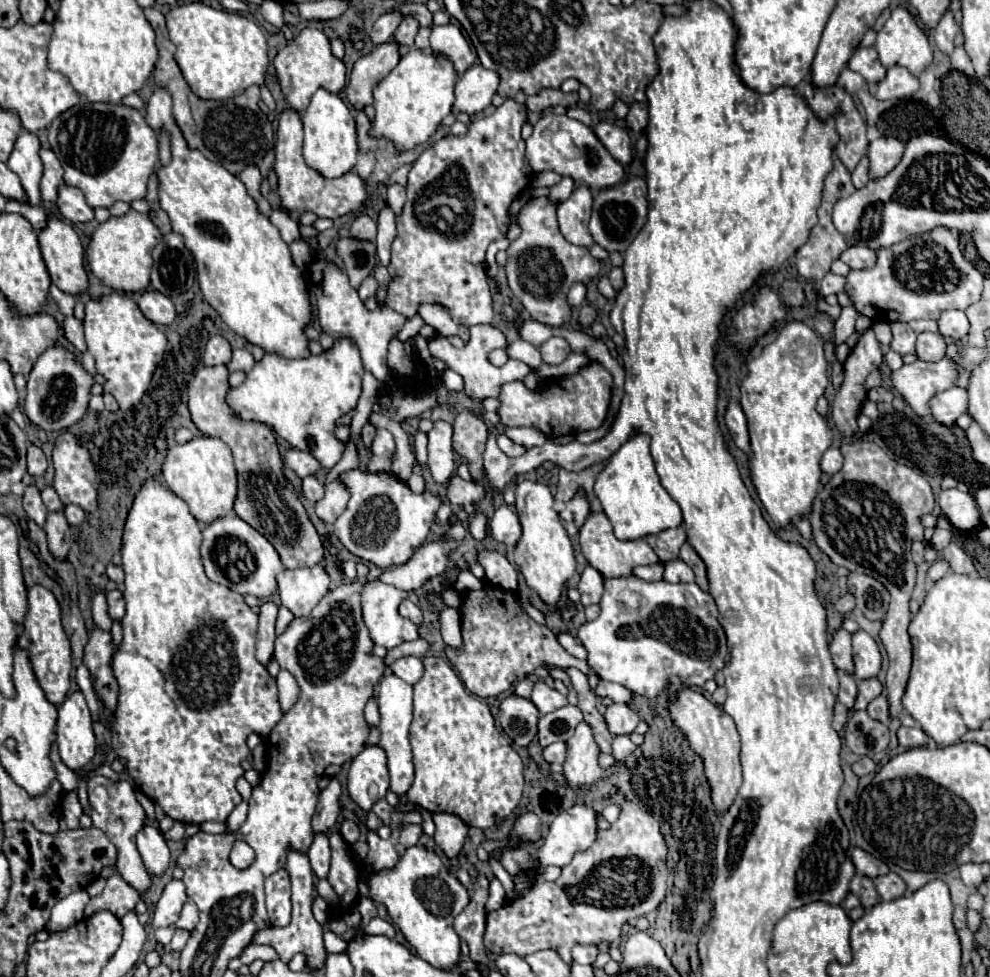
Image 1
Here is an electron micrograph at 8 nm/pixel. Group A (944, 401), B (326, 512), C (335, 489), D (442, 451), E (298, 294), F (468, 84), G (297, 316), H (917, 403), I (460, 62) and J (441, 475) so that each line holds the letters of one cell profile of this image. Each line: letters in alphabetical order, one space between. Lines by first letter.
A
B C
D J
E G
F
H
I

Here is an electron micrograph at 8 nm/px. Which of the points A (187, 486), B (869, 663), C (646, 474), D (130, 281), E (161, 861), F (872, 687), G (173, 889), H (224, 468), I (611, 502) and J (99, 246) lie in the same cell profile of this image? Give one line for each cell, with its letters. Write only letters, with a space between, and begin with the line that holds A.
A H
B
C I
D J
E
F
G

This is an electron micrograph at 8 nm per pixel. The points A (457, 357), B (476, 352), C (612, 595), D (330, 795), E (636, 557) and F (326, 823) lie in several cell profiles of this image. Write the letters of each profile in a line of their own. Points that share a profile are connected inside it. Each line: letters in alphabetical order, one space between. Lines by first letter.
A B
C
D F
E

